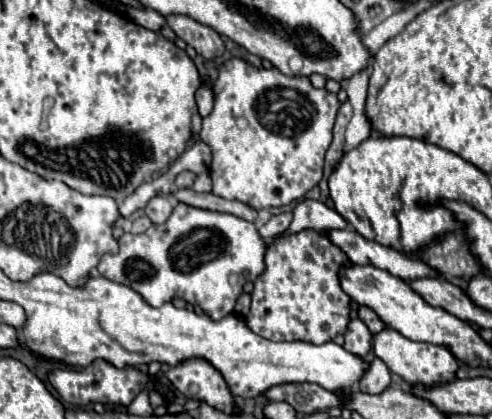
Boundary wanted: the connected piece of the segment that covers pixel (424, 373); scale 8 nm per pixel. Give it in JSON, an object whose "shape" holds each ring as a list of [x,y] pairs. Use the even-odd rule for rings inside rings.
{"shape":[[[390,328],[382,330],[380,334],[374,334],[374,354],[408,384],[422,384],[426,388],[434,388],[434,386],[456,380],[458,360],[448,348],[428,344],[428,342],[414,342]]]}

